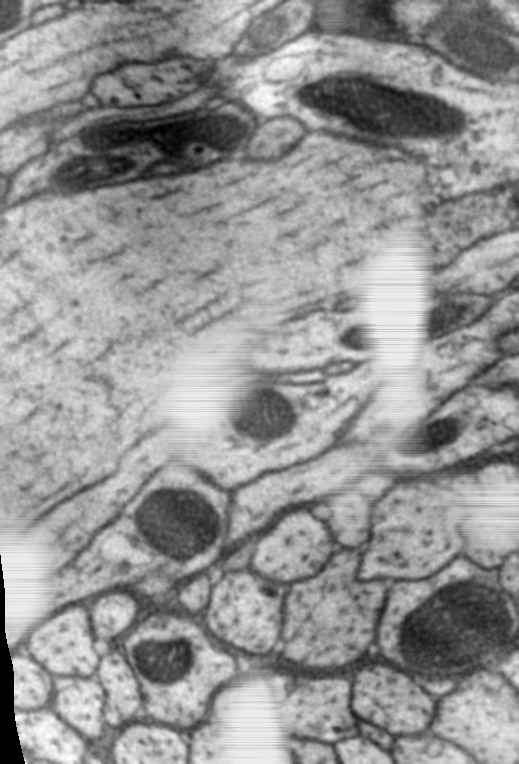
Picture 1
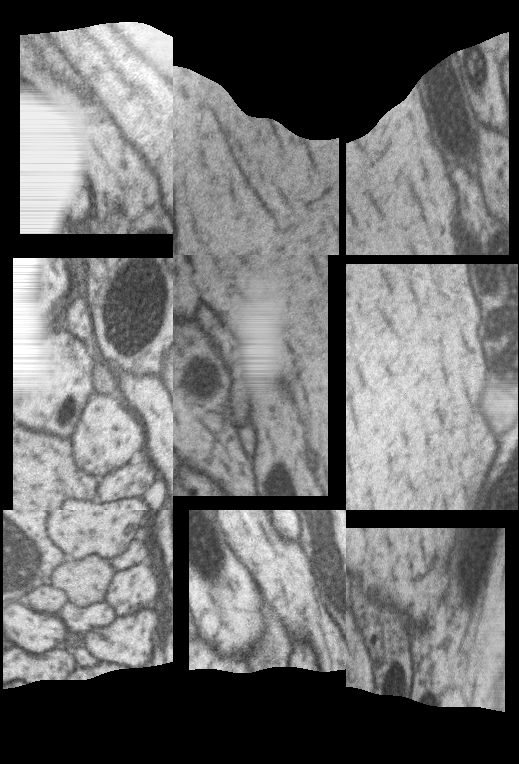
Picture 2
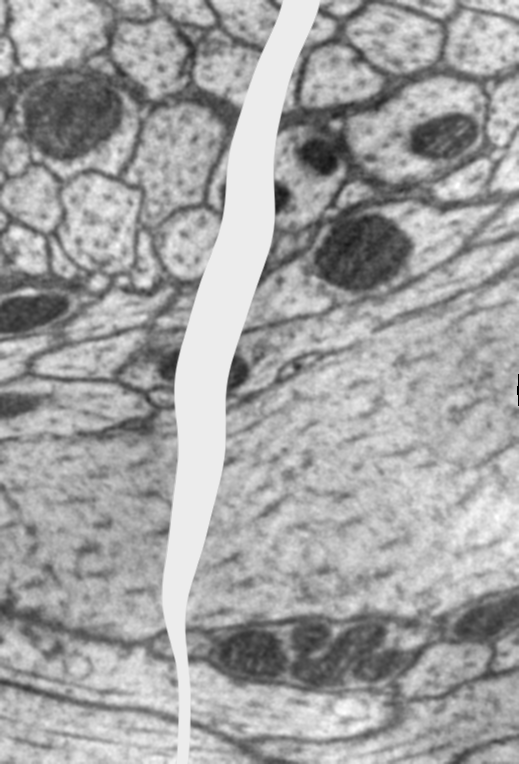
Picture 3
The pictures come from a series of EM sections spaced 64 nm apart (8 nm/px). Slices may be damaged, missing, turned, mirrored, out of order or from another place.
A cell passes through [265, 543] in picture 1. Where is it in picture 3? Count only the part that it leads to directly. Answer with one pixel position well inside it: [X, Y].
[190, 247]

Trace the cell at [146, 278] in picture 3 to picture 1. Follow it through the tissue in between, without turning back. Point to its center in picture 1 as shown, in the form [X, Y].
[349, 522]

